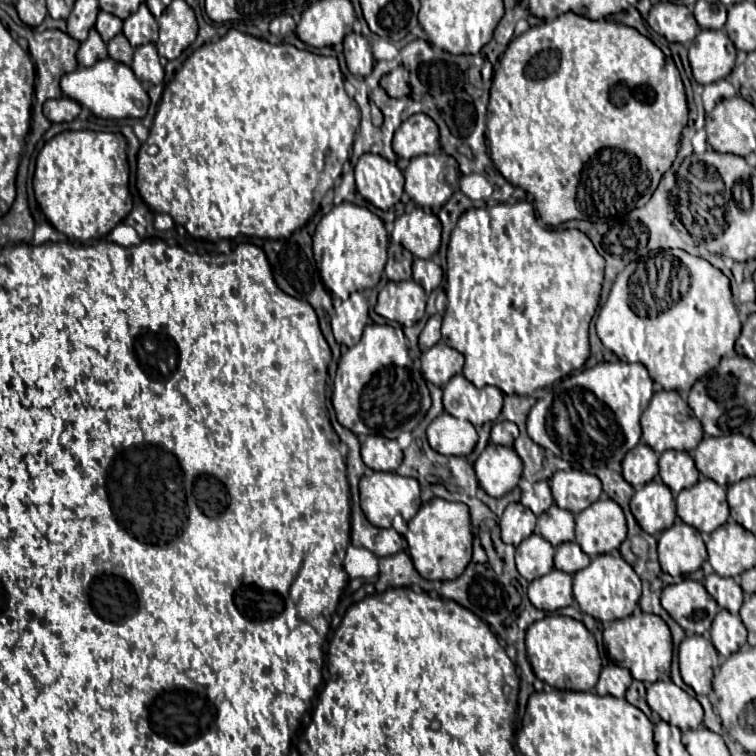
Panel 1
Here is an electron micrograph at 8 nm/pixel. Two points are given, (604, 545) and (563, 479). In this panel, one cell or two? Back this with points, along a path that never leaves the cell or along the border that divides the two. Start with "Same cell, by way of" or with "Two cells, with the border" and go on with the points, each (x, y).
Two cells, with the border (575, 515), (578, 514), (578, 512), (582, 512), (582, 510), (588, 508), (590, 504), (594, 504), (596, 500), (599, 500), (602, 496), (604, 496)

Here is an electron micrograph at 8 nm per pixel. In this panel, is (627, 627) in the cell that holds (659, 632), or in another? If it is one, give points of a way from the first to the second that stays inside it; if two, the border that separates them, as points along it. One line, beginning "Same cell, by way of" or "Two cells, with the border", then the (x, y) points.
Same cell, by way of (633, 642)

